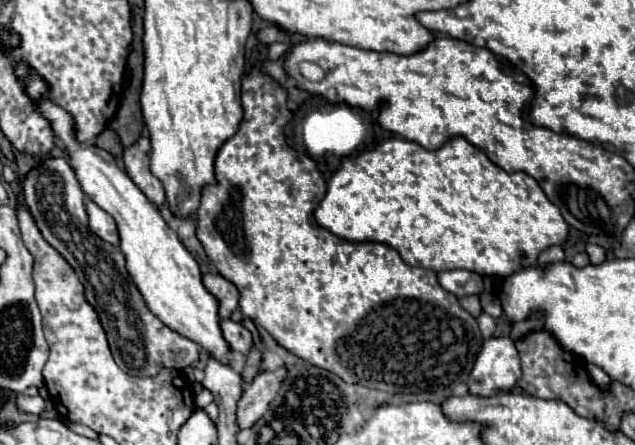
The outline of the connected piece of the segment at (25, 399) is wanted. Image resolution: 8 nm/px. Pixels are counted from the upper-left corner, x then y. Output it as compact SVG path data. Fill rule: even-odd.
M18 394L16 396L16 408L20 412L28 412L28 414L42 414L44 412L44 400L40 396L26 396L26 394Z

